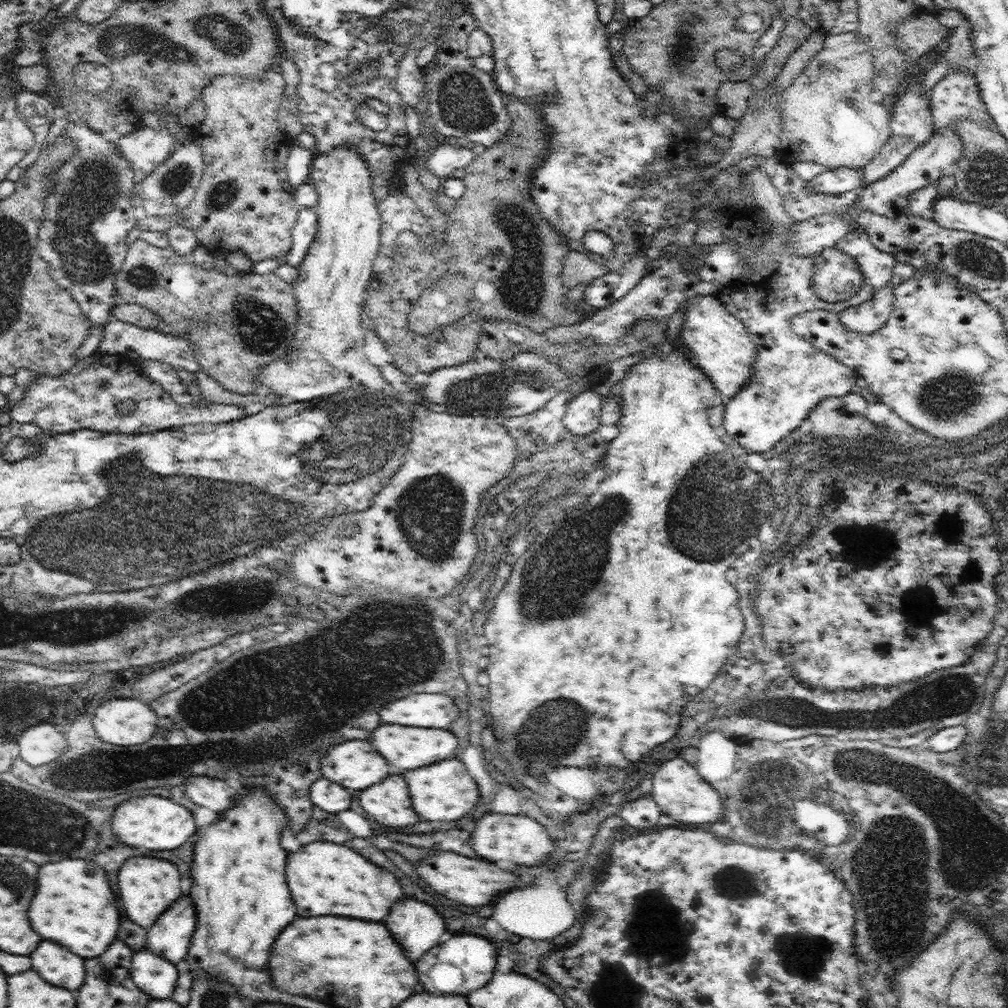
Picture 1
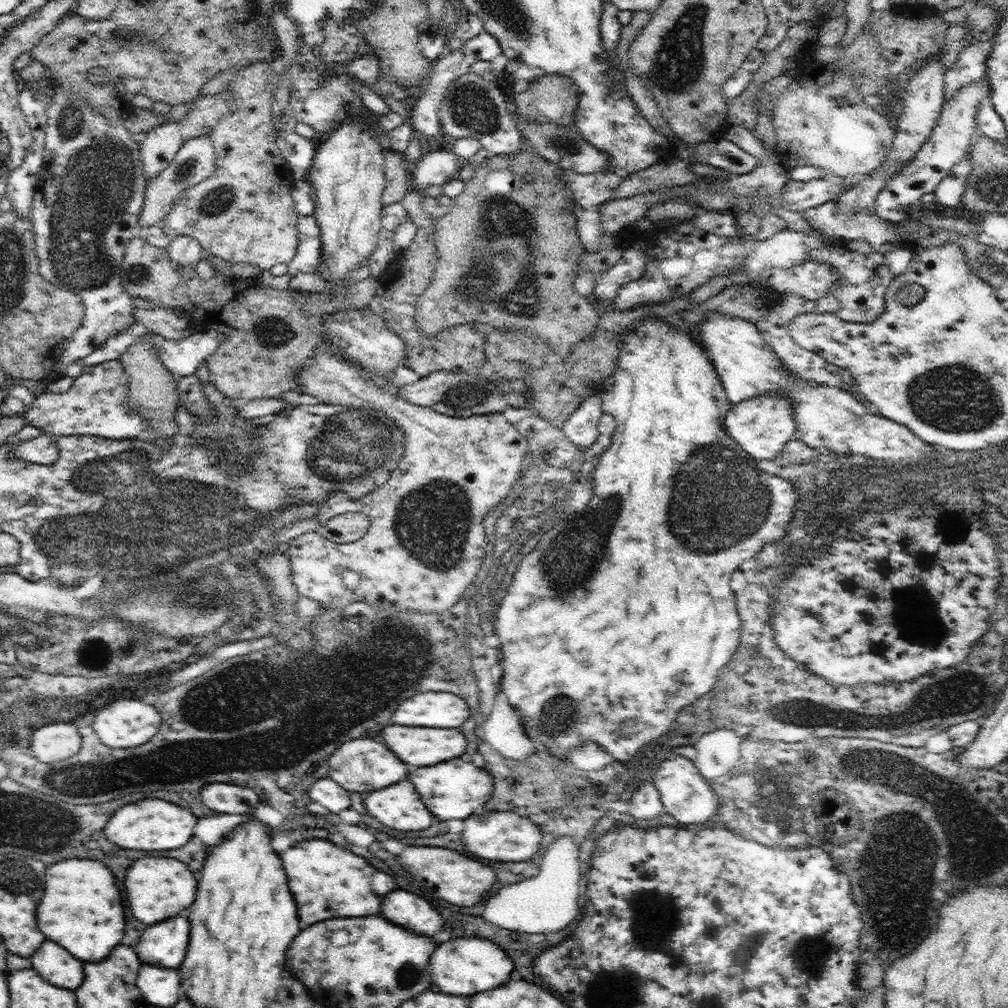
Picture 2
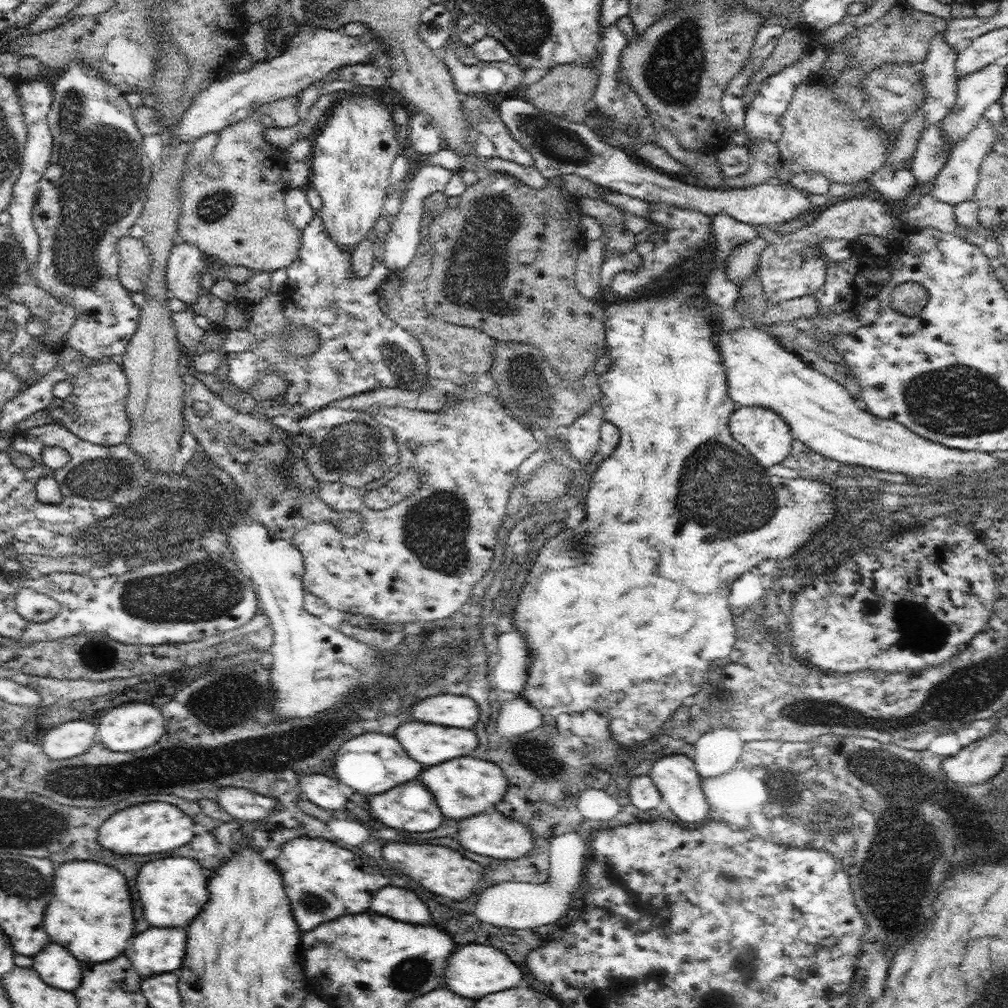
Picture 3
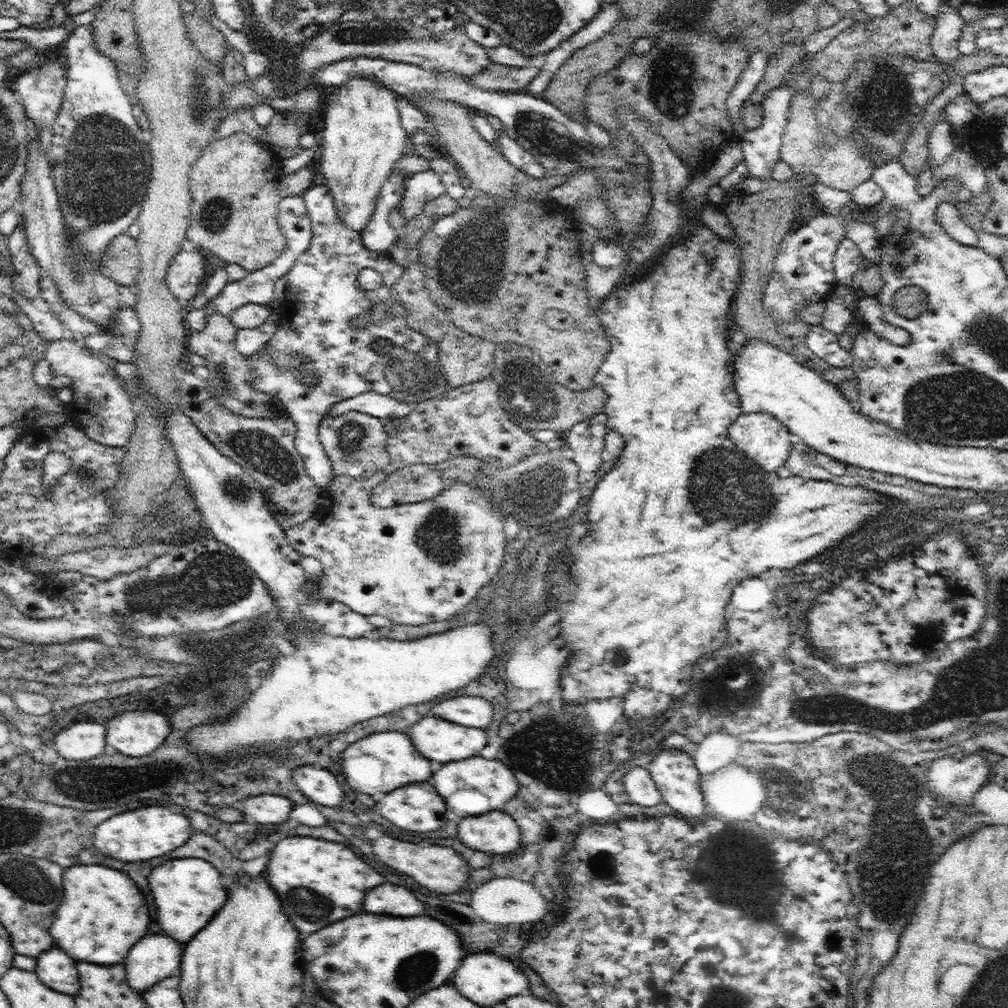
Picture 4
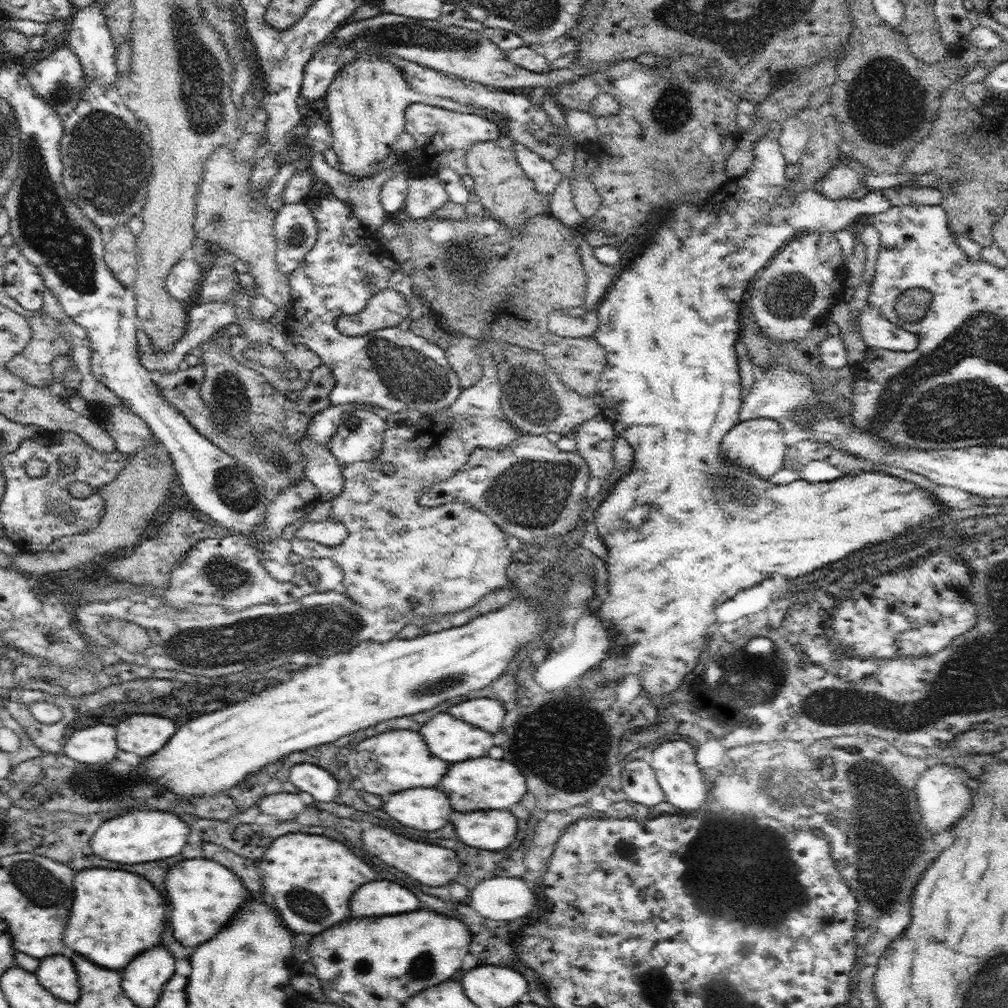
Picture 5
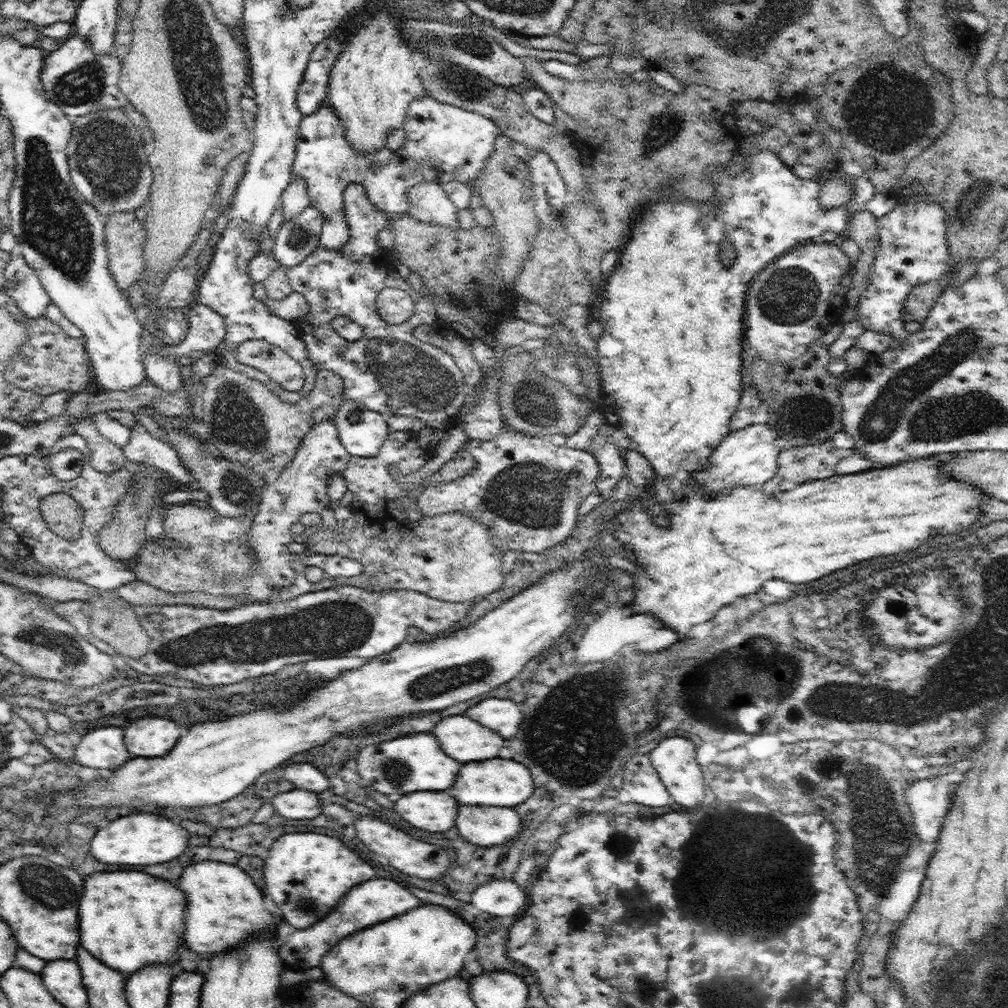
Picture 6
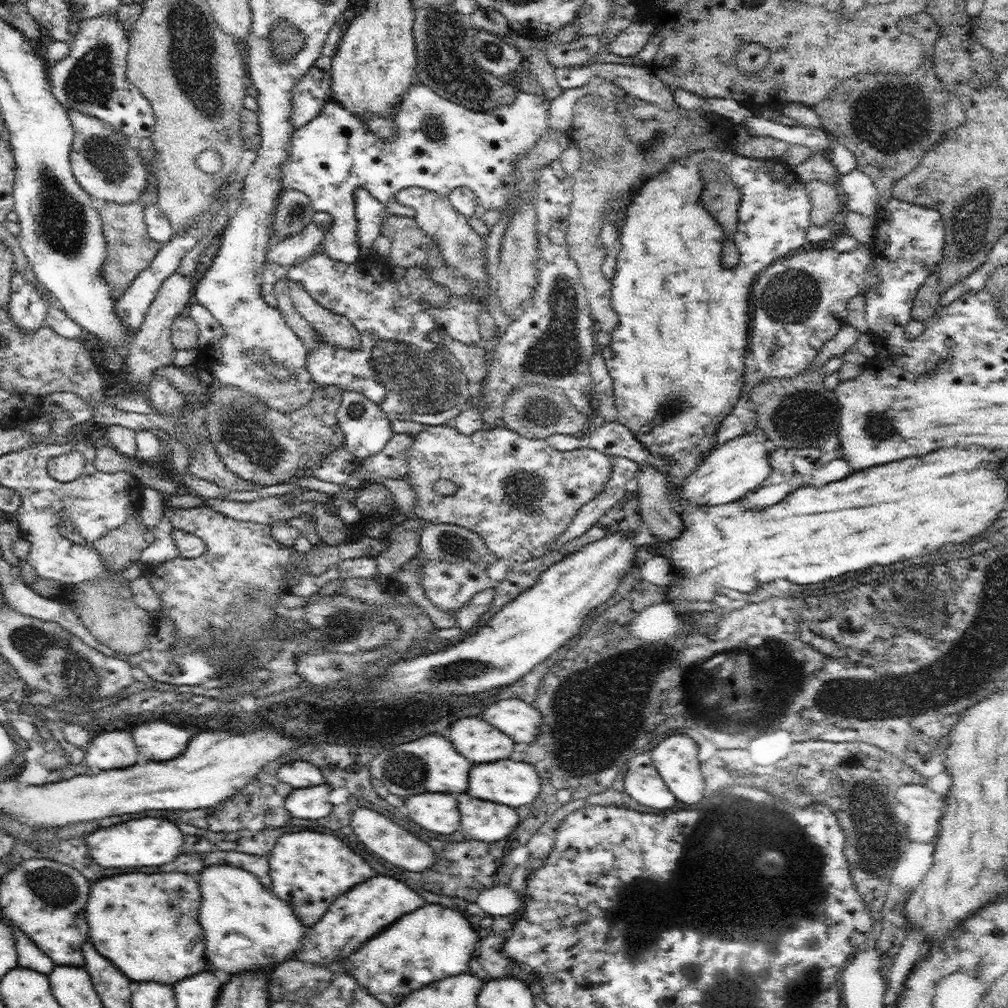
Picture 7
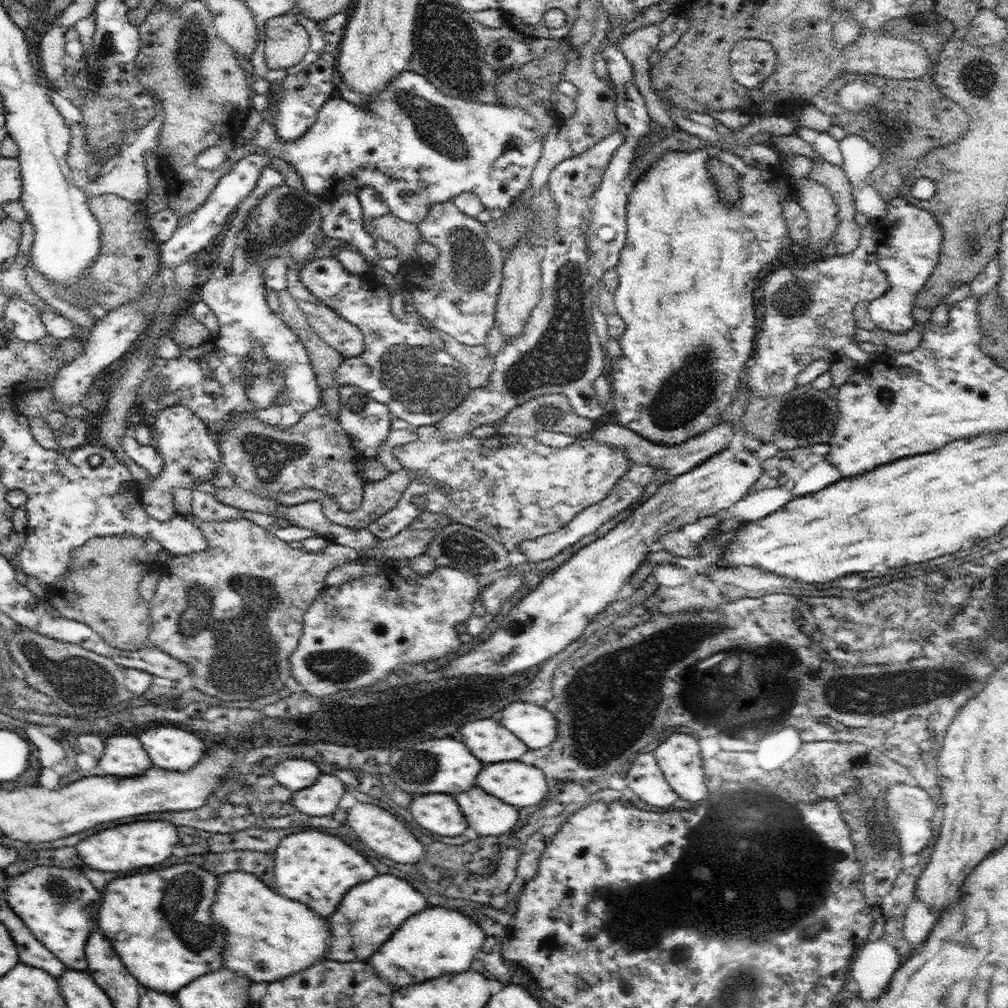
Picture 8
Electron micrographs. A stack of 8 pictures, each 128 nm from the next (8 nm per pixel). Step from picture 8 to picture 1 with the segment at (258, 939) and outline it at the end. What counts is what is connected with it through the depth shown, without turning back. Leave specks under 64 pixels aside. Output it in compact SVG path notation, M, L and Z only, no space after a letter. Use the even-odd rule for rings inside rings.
M128 858L118 872L118 896L124 912L142 928L150 928L158 916L180 896L180 876L174 864L158 858Z

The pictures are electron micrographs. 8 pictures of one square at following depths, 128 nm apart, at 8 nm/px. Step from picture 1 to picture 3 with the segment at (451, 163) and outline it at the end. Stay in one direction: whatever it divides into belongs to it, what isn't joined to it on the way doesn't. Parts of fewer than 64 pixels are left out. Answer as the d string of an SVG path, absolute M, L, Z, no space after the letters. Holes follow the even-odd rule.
M420 165L418 172L407 178L403 191L403 201L400 211L391 221L391 228L385 240L385 258L383 264L391 271L404 269L411 264L419 248L420 222L425 207L425 198L438 191L444 191L446 183L450 180L452 171L440 165Z

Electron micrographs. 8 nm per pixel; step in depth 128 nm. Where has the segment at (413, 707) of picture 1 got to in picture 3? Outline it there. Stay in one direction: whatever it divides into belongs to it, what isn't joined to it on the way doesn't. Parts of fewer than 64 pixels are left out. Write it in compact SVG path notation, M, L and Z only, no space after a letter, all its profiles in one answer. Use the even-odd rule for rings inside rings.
M453 692L428 696L414 704L410 720L472 729L478 720L478 704L469 696Z

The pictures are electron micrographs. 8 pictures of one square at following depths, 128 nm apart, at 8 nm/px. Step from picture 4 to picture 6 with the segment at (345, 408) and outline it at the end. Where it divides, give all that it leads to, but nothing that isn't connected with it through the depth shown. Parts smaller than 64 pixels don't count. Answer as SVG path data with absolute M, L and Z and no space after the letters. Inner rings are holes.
M322 419L310 427L304 439L298 445L298 451L290 464L282 468L277 481L269 484L261 496L261 504L257 514L252 518L252 527L246 533L246 542L256 556L254 575L242 577L239 582L230 582L221 588L213 588L211 592L221 593L228 598L244 600L244 602L268 603L287 601L297 596L336 586L336 580L342 576L358 576L364 572L362 564L350 559L341 559L338 555L303 558L292 554L288 545L293 541L291 526L300 521L303 514L321 513L330 504L328 496L328 477L332 473L342 475L351 455L339 442L339 434L332 419ZM307 566L319 566L323 570L321 581L309 582L305 575Z

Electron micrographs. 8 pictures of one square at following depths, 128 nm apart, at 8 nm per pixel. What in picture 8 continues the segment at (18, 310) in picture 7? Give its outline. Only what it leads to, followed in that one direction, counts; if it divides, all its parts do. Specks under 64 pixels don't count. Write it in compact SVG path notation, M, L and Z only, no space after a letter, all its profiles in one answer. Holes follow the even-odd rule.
M16 296L10 298L3 321L16 337L26 342L40 341L47 335L46 327L40 317L41 311L24 298Z

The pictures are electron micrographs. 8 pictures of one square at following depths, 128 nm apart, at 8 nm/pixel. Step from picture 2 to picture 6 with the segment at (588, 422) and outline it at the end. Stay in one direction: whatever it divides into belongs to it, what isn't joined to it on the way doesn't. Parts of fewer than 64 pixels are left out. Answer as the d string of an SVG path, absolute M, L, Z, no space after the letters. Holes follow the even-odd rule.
M605 422L592 438L592 444L588 450L598 460L600 477L598 477L594 491L582 501L579 518L586 517L592 509L599 508L600 503L609 500L616 483L624 475L626 462L624 462L622 450L612 443L612 437L610 437L612 430L614 426L610 422Z

